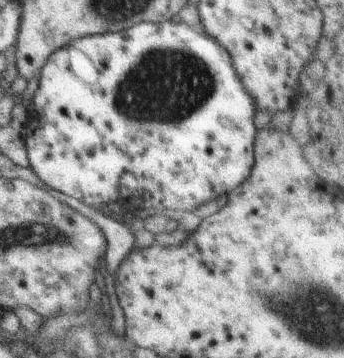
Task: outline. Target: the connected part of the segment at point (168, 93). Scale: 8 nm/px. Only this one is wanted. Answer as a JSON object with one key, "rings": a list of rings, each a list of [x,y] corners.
{"rings":[[[172,20],[159,23],[143,22],[134,25],[129,31],[101,33],[76,39],[50,55],[43,66],[39,88],[33,96],[28,122],[19,130],[31,168],[45,186],[62,197],[75,198],[79,203],[94,208],[101,203],[117,201],[127,210],[153,209],[153,211],[171,213],[171,211],[193,211],[206,201],[227,195],[250,176],[255,157],[254,143],[258,132],[255,129],[255,121],[253,121],[256,112],[255,101],[249,97],[248,91],[243,89],[231,65],[229,53],[199,29],[201,28],[189,26],[182,21],[179,23]]]}

